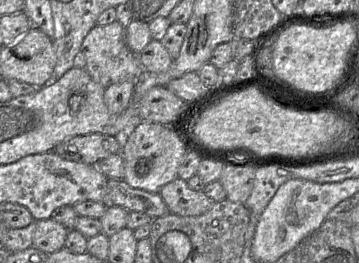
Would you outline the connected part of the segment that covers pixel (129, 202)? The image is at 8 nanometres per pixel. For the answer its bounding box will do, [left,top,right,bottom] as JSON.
[104,179,170,219]

